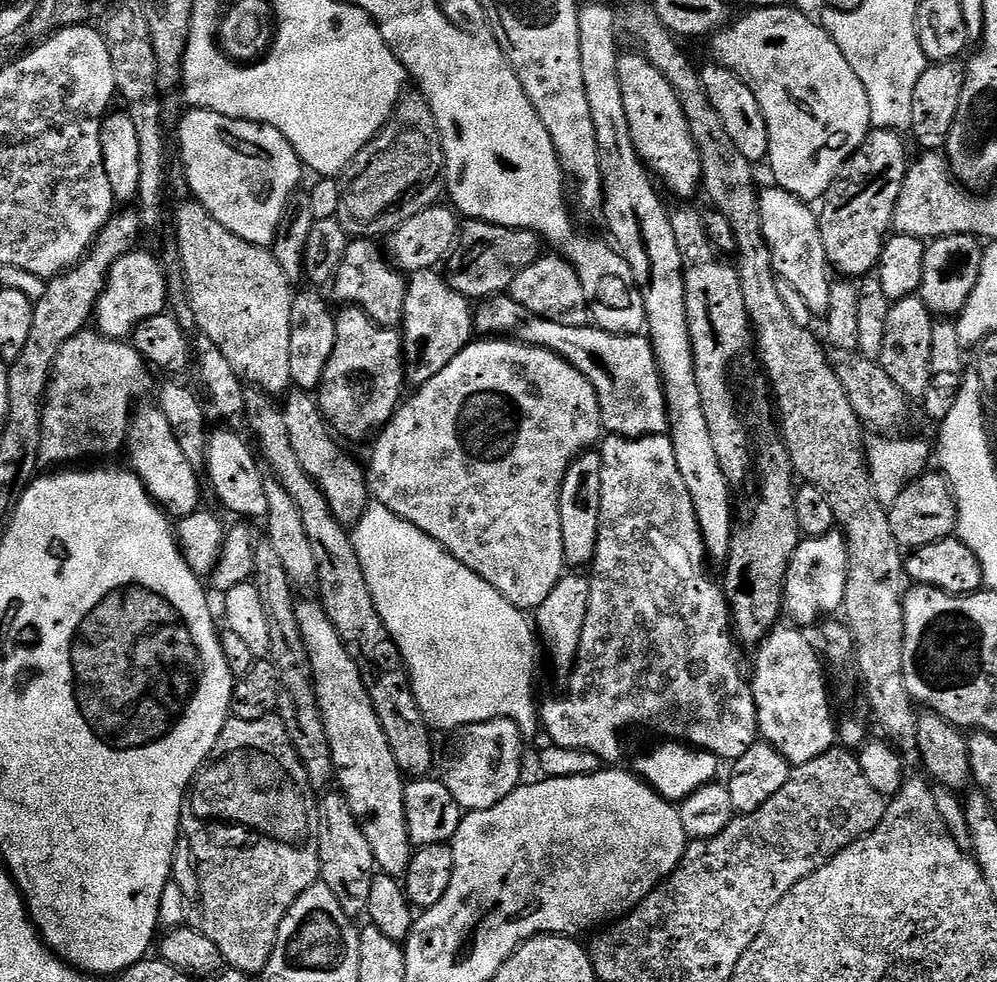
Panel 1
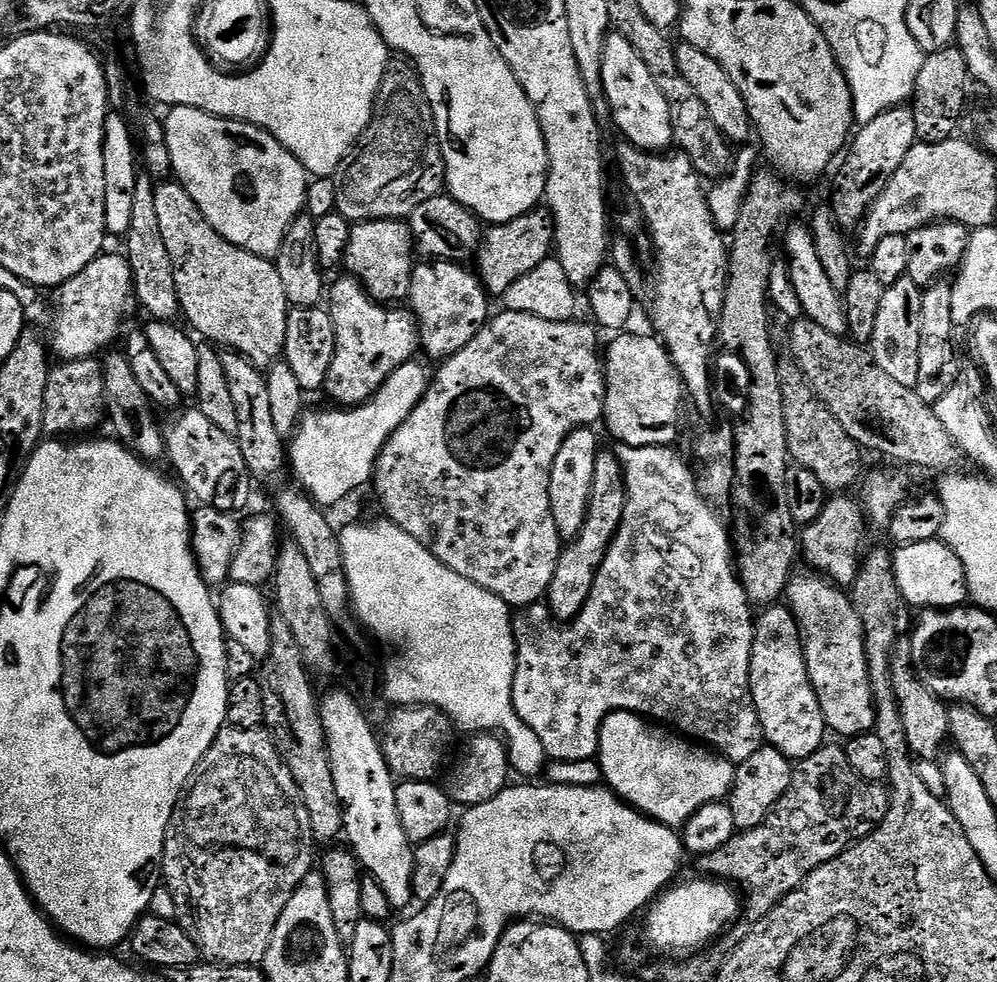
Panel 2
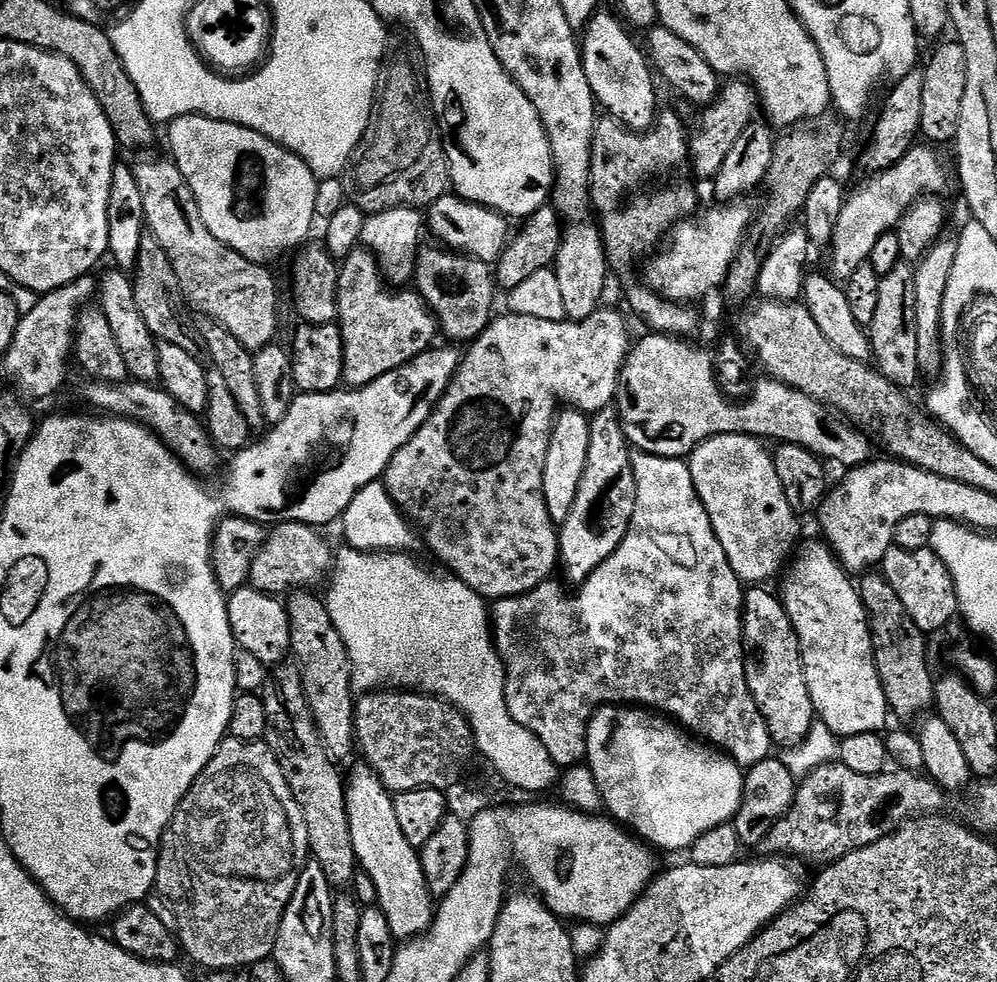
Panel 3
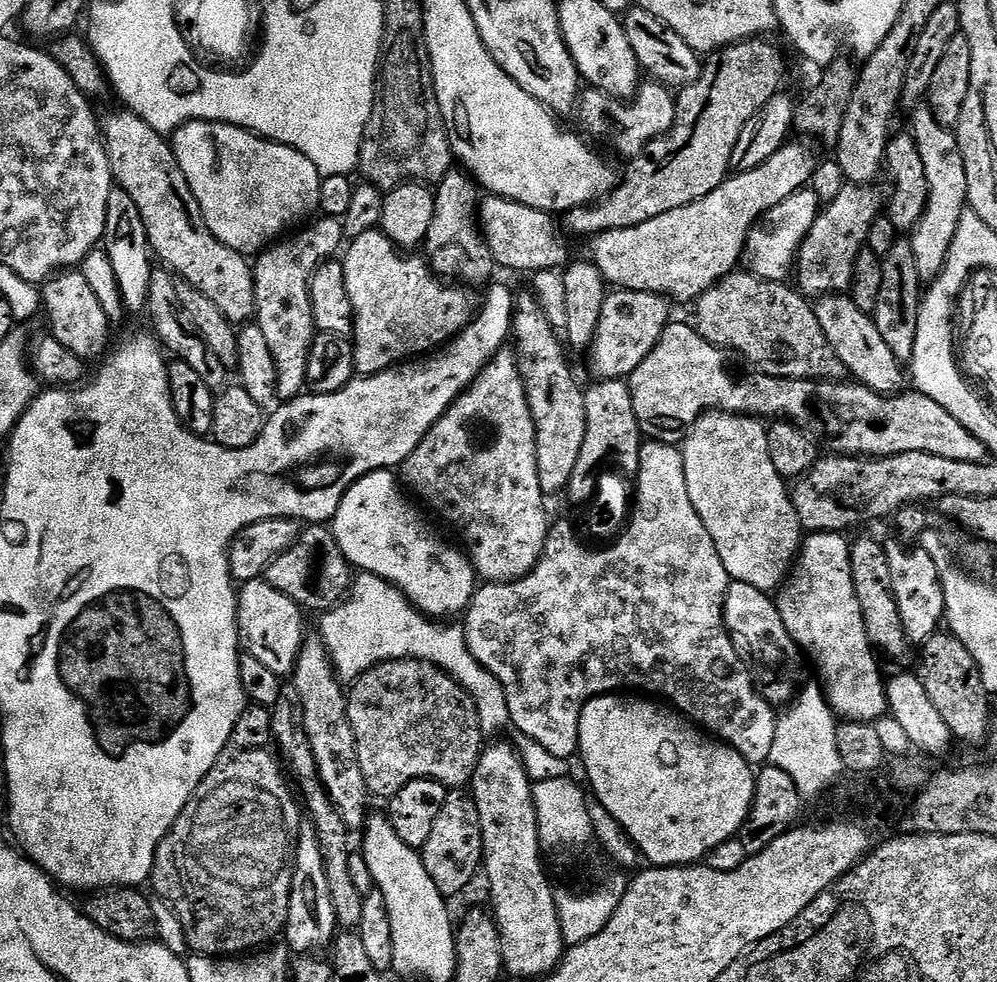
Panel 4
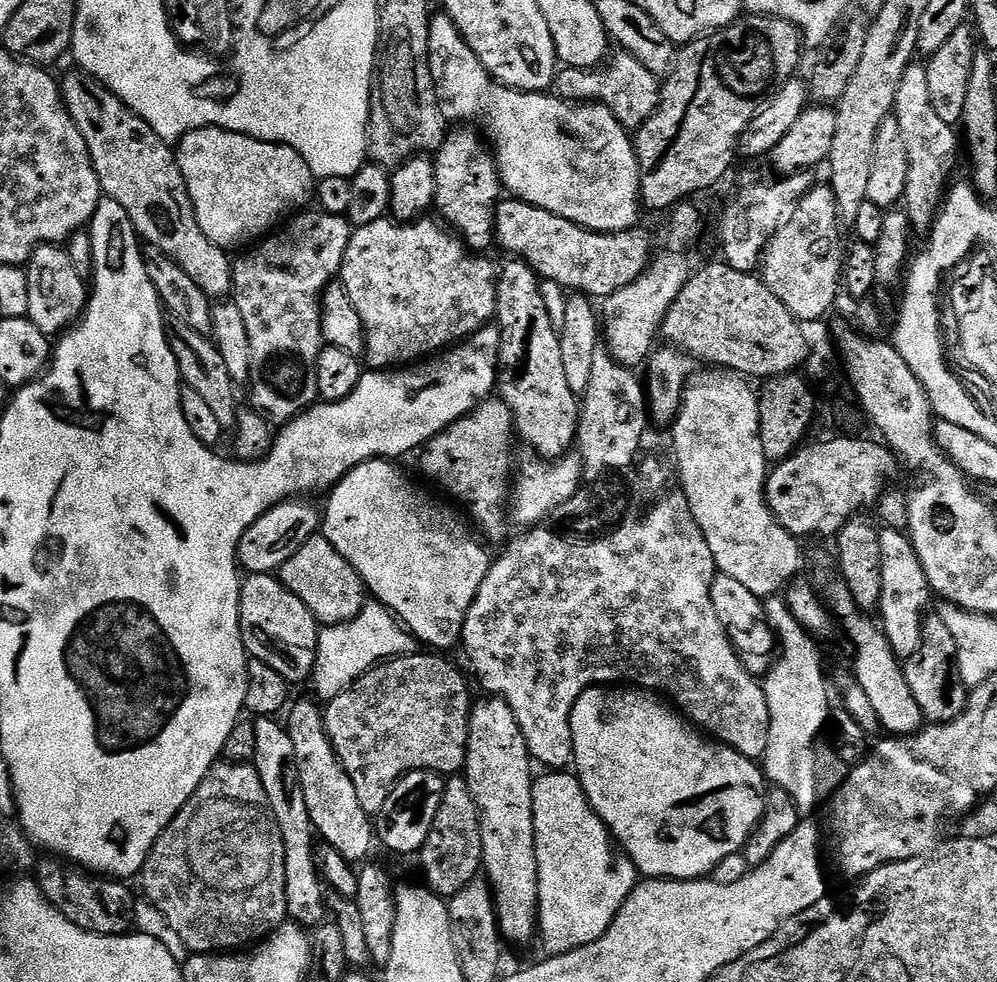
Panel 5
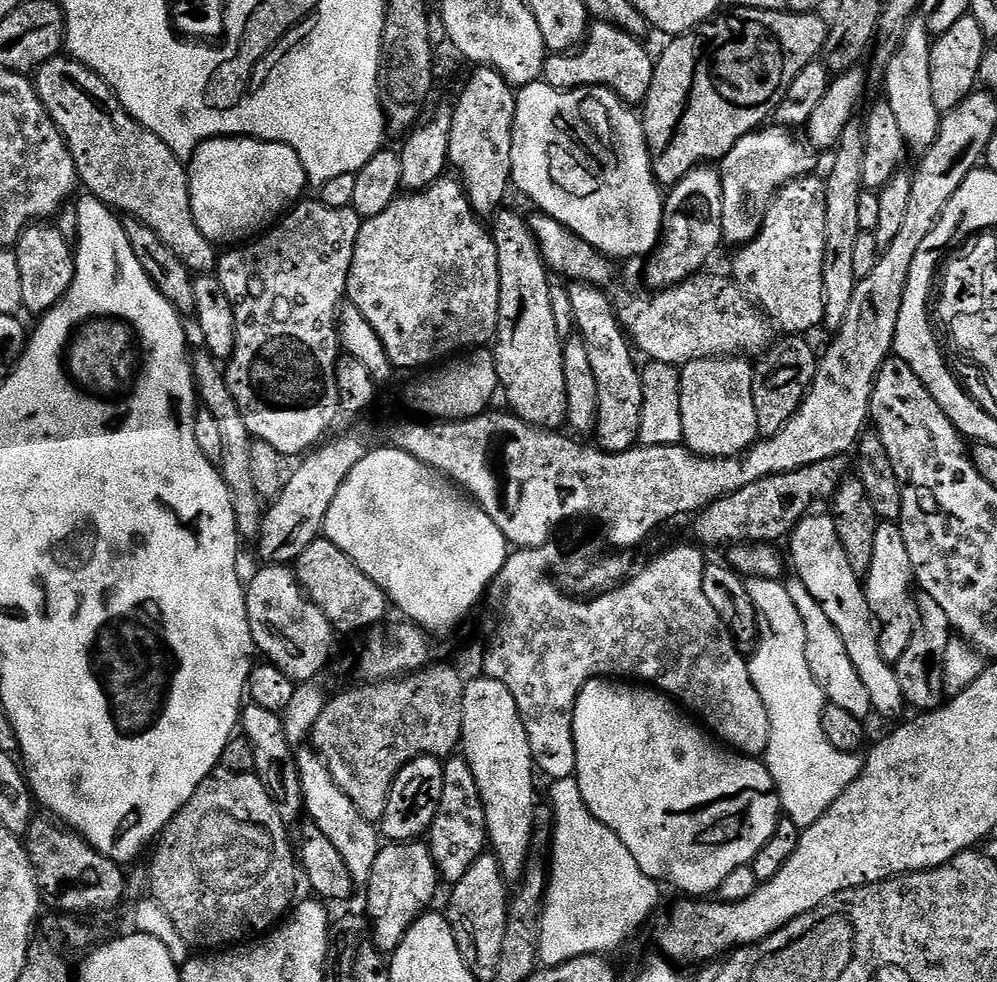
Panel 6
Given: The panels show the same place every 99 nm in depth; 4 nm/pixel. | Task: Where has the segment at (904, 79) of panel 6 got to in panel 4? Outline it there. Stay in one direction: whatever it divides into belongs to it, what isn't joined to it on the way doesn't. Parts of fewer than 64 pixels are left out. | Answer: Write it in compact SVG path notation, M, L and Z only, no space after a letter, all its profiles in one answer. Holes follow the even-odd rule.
M926 106L911 109L912 129L910 135L918 150L918 158L922 160L922 170L926 176L928 200L924 204L924 212L920 221L910 233L914 262L918 266L921 281L928 282L942 271L948 259L948 251L952 245L957 224L963 216L968 202L966 190L966 170L962 162L960 147L953 129L942 126L934 118L934 114Z

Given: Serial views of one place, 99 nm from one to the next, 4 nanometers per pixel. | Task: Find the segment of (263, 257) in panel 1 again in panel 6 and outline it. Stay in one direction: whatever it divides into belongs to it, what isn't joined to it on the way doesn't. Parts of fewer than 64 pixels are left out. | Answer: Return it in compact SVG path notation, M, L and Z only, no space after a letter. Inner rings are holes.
M57 58L46 62L41 68L35 69L34 83L42 106L46 106L50 118L60 127L60 133L74 158L76 179L83 187L84 184L88 187L85 188L87 195L96 196L117 213L150 226L150 230L154 230L154 234L158 234L158 238L166 242L170 250L174 250L174 254L188 267L189 272L211 273L218 263L218 252L212 241L207 240L194 222L185 161L176 156L174 150L170 150L170 146L166 146L166 142L158 138L158 134L143 128L121 106L116 95L112 93L111 86L101 76L94 74L77 60Z

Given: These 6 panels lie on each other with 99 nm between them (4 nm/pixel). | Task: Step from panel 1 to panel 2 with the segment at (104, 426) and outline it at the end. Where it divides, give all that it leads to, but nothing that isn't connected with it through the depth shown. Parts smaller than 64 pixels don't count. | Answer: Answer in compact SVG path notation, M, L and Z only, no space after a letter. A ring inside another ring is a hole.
M96 358L87 360L65 360L59 365L61 368L53 367L48 374L48 385L46 386L46 406L44 407L44 430L49 437L64 438L67 432L80 432L76 434L88 434L91 428L96 428L106 416L106 401L104 389L106 387L106 372L101 361Z

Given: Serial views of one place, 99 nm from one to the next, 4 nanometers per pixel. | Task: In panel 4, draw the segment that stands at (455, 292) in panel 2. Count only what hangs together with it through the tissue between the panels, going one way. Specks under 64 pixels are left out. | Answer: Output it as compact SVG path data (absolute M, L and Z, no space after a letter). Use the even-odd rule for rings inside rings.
M453 170L440 179L434 191L436 194L434 218L430 218L430 230L422 245L428 267L437 276L455 278L464 286L484 283L487 285L488 275L491 274L492 268L494 269L494 261L492 251L485 244L478 223L478 205L482 199L481 189L467 171Z

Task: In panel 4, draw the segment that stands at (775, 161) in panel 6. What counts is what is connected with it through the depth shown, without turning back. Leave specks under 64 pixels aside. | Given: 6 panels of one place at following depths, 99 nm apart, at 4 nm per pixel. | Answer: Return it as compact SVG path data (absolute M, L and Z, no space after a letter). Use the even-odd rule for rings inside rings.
M809 186L790 194L790 198L778 202L778 206L774 206L760 217L752 225L748 232L748 241L744 244L742 260L747 271L758 277L759 280L785 283L793 275L796 255L800 252L802 242L806 238L810 226L816 221L821 207L820 199L815 196L815 191Z

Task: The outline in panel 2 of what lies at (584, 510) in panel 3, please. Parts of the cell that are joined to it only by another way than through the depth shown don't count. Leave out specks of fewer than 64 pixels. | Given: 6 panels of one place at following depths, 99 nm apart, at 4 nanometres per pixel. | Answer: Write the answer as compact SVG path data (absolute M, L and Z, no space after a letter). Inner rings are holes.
M602 450L594 464L594 486L590 490L590 506L586 510L586 522L575 539L563 545L554 578L548 587L546 603L552 615L561 622L571 622L586 606L590 590L594 590L594 578L616 537L618 526L626 506L624 471L615 451Z

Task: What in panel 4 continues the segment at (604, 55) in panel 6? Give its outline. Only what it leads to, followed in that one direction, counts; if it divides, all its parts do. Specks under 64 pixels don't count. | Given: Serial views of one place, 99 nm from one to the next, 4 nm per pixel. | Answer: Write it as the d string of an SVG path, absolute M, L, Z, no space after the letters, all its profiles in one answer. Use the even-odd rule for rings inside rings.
M655 82L641 83L636 95L627 102L615 96L607 96L599 90L588 90L578 101L578 116L579 112L580 124L585 128L583 131L593 141L601 140L609 144L618 155L631 158L672 129L676 117L676 96L673 89Z

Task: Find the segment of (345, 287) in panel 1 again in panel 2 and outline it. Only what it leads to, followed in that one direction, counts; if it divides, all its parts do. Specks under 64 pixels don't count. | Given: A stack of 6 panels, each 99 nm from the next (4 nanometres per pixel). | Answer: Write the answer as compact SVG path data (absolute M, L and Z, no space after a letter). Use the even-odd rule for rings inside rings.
M361 220L351 225L349 246L342 264L347 275L359 280L372 299L385 306L396 306L407 301L410 294L410 278L417 265L412 256L414 257L412 230L404 220Z

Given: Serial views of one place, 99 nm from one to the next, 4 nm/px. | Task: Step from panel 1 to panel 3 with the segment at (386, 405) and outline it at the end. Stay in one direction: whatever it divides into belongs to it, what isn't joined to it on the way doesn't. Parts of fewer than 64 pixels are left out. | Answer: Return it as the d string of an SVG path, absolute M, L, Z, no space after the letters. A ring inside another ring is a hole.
M357 246L339 265L338 278L338 327L344 343L344 379L349 389L365 388L370 382L410 364L423 352L437 343L438 325L436 315L415 290L393 290L380 271L376 255L363 246Z

